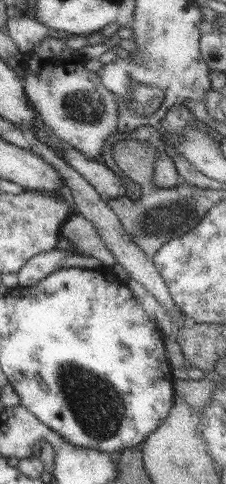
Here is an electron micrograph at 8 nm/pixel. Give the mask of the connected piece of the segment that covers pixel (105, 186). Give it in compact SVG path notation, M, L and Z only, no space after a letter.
M69 147L63 152L63 161L70 164L105 199L124 196L125 181L104 164L86 158L76 149Z

